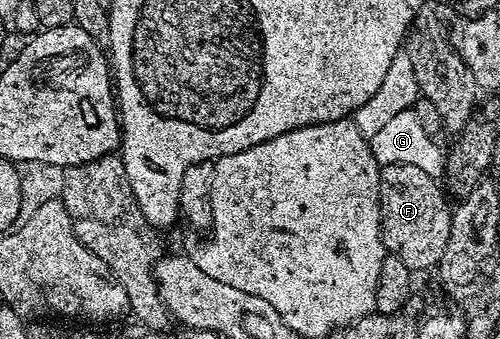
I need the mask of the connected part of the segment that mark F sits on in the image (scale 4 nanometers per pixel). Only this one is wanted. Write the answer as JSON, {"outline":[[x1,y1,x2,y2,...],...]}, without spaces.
{"outline":[[382,165,379,170,379,230,383,234,384,249,401,258,407,268,434,269,445,250,445,242,449,242,453,208,450,203,447,205,446,199,440,181,419,166]]}

